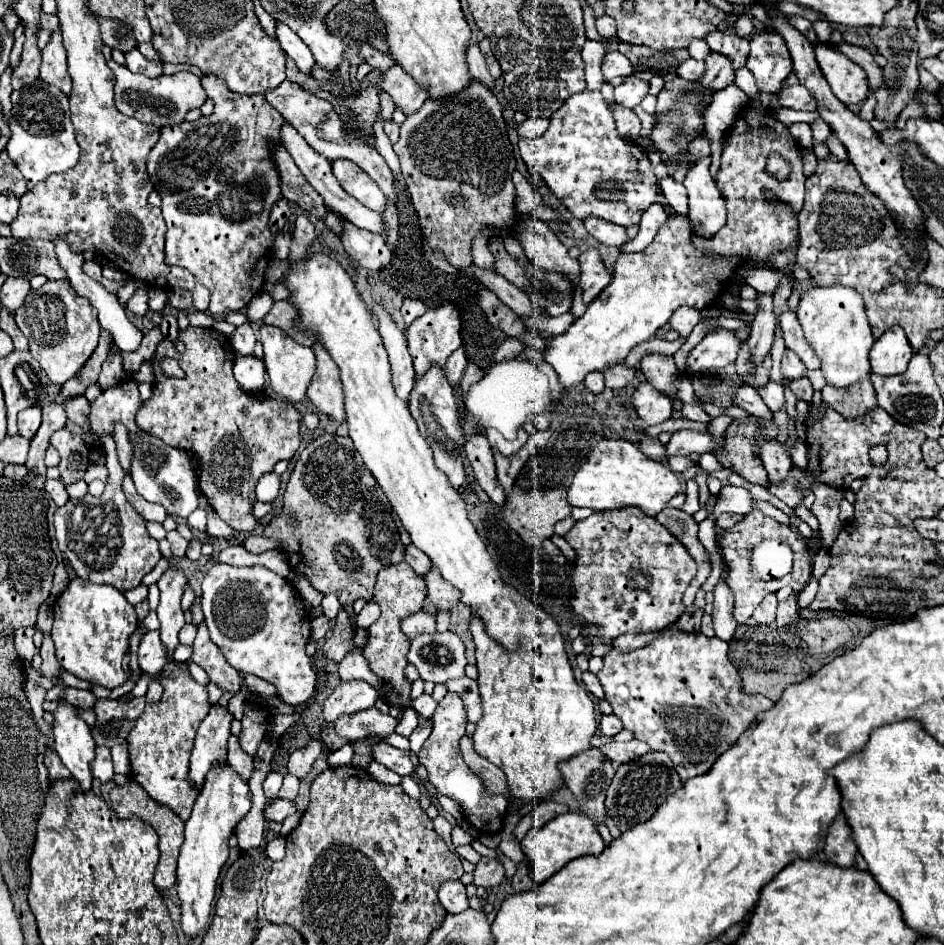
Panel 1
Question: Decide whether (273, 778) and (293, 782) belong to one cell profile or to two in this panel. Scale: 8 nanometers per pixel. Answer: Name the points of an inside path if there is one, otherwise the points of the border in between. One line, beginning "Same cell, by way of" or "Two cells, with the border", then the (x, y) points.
Two cells, with the border (267, 799), (275, 798), (278, 795), (283, 785), (283, 776)

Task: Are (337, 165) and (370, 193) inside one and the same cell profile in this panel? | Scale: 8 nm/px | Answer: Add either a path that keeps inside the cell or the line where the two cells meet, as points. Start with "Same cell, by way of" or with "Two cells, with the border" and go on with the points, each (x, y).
Same cell, by way of (351, 182)

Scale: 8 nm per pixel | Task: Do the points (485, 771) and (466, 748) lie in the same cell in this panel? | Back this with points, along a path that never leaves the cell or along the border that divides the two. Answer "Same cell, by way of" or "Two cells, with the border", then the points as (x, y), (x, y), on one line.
Same cell, by way of (474, 762)

